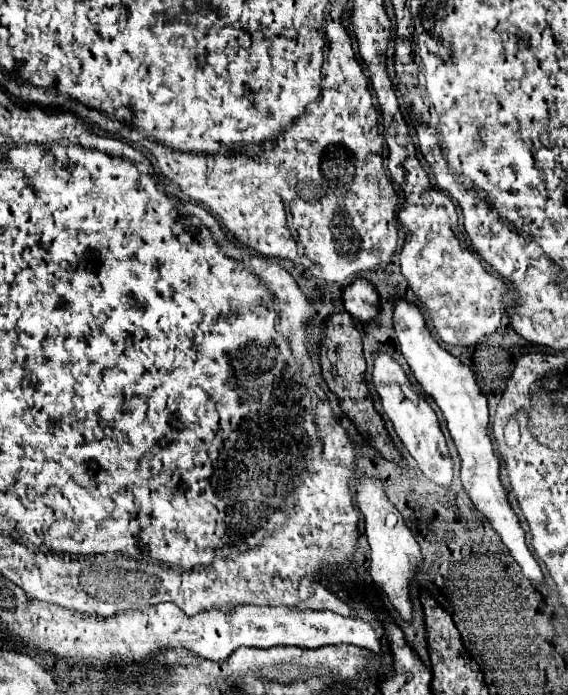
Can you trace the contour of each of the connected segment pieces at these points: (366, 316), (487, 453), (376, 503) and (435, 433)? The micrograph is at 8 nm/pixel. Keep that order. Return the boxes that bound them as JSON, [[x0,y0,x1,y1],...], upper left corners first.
[[341,279,379,323],[393,299,543,581],[357,477,421,621],[371,351,453,485]]

